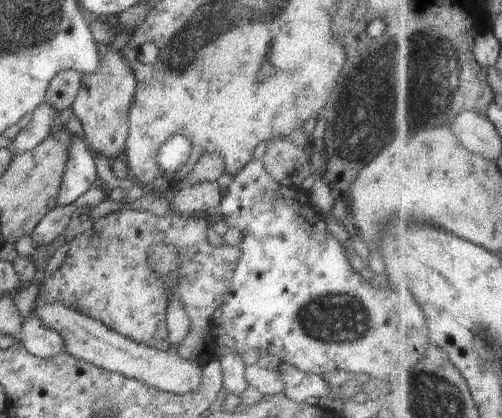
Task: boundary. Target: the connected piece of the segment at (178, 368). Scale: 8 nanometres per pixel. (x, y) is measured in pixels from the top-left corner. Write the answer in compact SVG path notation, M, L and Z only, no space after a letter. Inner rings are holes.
M36 302L33 314L47 328L54 330L64 342L64 350L79 360L88 362L106 371L124 374L146 382L148 385L173 394L193 392L200 385L202 367L199 364L182 359L170 346L166 351L128 339L106 328L100 321L86 317L75 309L61 303L41 305Z

